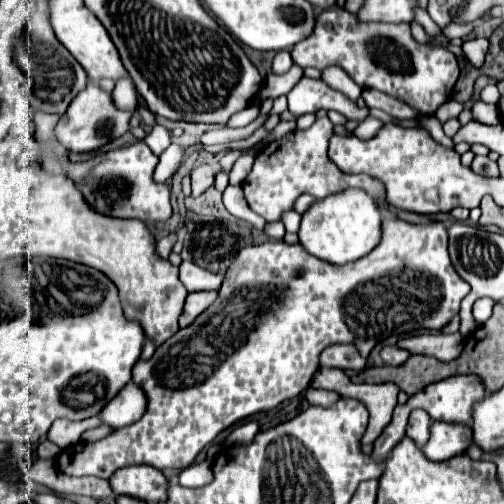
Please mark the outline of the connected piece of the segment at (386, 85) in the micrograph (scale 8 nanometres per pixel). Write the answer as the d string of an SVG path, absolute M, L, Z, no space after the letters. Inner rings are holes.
M343 8L323 10L317 18L313 36L295 44L291 56L301 68L313 66L323 70L329 64L341 64L361 88L381 90L403 100L421 114L435 114L435 110L451 98L453 84L459 78L455 54L445 48L417 44L409 32L409 24L363 24Z

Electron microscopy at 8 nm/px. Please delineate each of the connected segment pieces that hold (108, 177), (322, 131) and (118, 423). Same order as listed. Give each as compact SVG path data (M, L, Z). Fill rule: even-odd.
M145 142L127 144L105 154L99 154L87 162L71 162L61 164L53 156L43 158L45 170L59 174L67 172L75 182L77 188L83 192L85 200L103 214L117 216L117 218L141 218L141 220L167 220L171 216L171 192L167 184L153 182L153 170L159 158L149 150Z
M325 116L325 118L317 118L313 126L307 130L295 128L293 132L285 134L281 142L277 142L273 152L267 152L267 146L265 146L255 156L253 168L247 180L243 182L245 200L249 208L257 212L259 216L263 216L267 222L275 222L275 220L281 220L281 214L285 210L293 208L293 202L303 192L309 192L317 198L325 198L345 188L361 188L373 200L381 200L385 204L385 186L381 184L381 180L373 180L373 176L365 176L365 174L357 174L357 176L345 174L329 160L327 146L331 136L333 136L333 124Z
M125 384L121 388L121 392L103 408L101 418L105 424L109 424L111 428L123 428L129 426L133 422L137 422L147 408L147 400L145 400L145 392L141 392L139 384Z

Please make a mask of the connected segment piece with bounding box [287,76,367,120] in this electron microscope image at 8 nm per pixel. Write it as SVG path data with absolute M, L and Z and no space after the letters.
M303 76L293 90L287 94L289 112L293 116L301 116L317 110L337 110L345 114L349 120L363 120L367 116L367 108L359 108L355 102L345 98L341 92L331 90L323 80Z

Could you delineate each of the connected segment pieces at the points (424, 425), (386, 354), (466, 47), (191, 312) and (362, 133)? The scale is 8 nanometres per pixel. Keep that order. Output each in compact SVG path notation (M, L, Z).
M413 410L413 416L409 416L407 436L413 438L419 448L425 446L425 442L429 440L429 424L431 424L431 418L423 410Z
M386 346L381 350L381 359L389 366L399 366L409 358L407 350L401 350L397 346Z
M473 38L473 40L463 42L461 48L463 48L465 56L471 60L471 64L473 64L473 66L479 66L479 64L483 62L483 58L485 58L487 46L489 46L487 38Z
M209 290L189 292L189 296L187 296L187 300L185 300L185 308L183 308L183 312L181 312L179 326L181 326L181 328L189 326L215 298L217 298L217 292L209 292Z
M367 116L367 118L365 118L363 122L359 122L359 126L355 128L355 136L361 138L361 140L367 140L367 138L373 138L381 128L383 128L383 122L381 122L381 120Z

